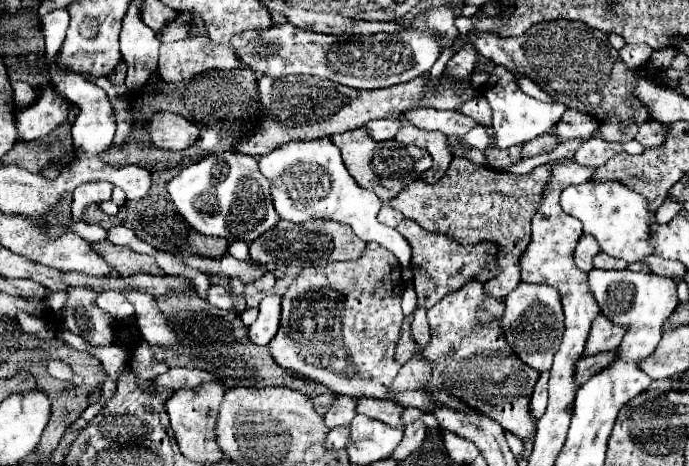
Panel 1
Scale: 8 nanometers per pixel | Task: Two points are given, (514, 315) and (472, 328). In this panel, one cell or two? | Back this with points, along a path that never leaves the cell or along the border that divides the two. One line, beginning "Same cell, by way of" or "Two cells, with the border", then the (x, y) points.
Two cells, with the border (504, 300), (505, 311), (500, 319), (500, 323), (508, 345), (526, 365), (540, 372)

